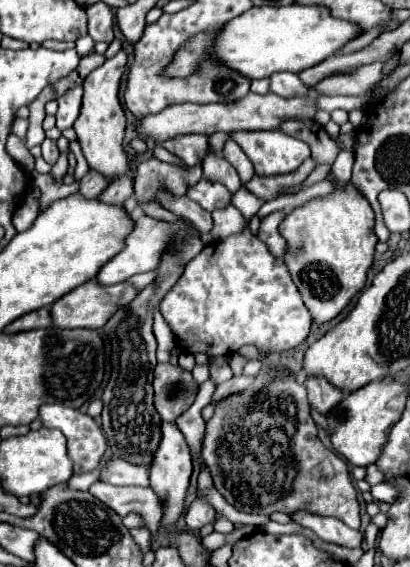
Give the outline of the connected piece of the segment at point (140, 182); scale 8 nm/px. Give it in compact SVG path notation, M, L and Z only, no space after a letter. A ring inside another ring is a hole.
M158 159L142 161L136 169L134 195L140 201L154 201L160 187L168 187L174 195L184 195L188 187L202 179L202 167L180 167Z

